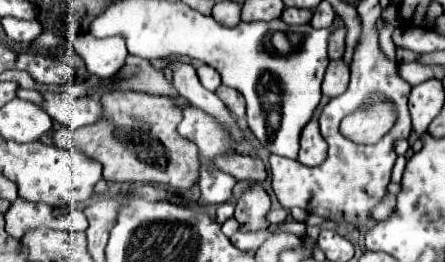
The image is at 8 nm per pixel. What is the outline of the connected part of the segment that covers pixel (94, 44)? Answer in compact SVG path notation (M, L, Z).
M78 35L74 41L76 53L84 59L88 73L98 79L112 77L114 73L124 67L124 61L128 57L126 43L122 37L108 37L108 39L98 39L94 35Z

